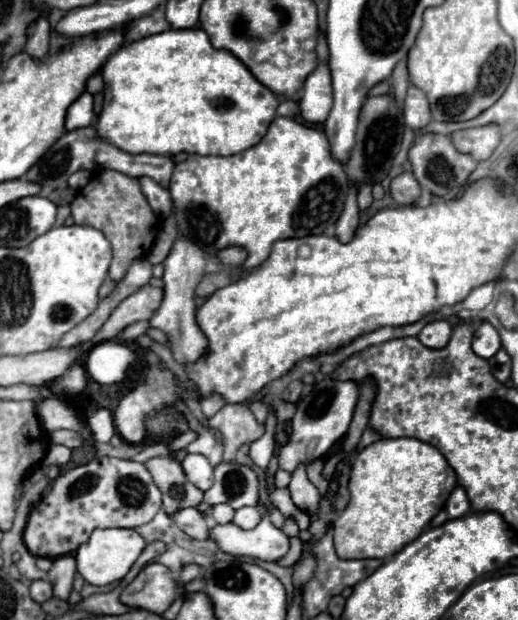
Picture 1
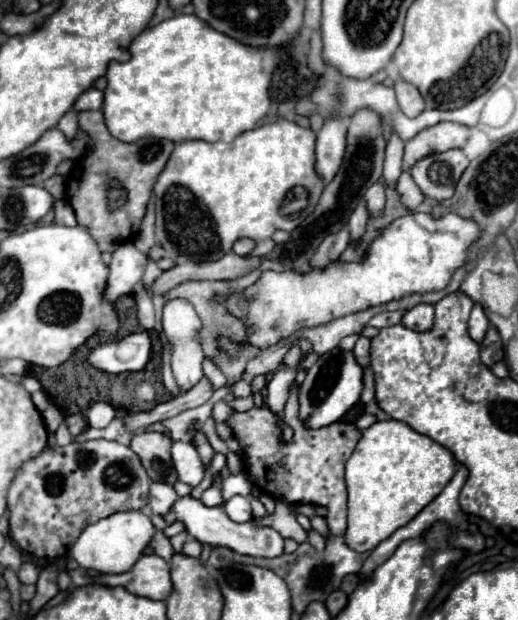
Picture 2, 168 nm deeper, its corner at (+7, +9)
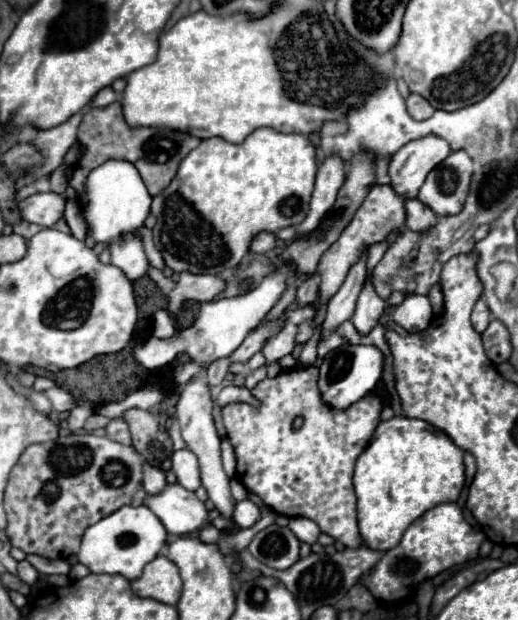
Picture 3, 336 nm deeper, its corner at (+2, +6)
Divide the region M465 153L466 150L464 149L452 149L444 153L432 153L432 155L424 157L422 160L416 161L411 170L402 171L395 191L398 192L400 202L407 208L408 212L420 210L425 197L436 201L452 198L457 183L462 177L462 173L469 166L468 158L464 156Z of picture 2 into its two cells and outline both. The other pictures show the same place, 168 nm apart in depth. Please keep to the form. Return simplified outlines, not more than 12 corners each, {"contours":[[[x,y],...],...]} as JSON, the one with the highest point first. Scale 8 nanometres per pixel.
{"contours":[[[464,149],[432,153],[409,170],[425,197],[452,198]],[[409,171],[395,191],[408,212],[420,210],[425,196]]]}

